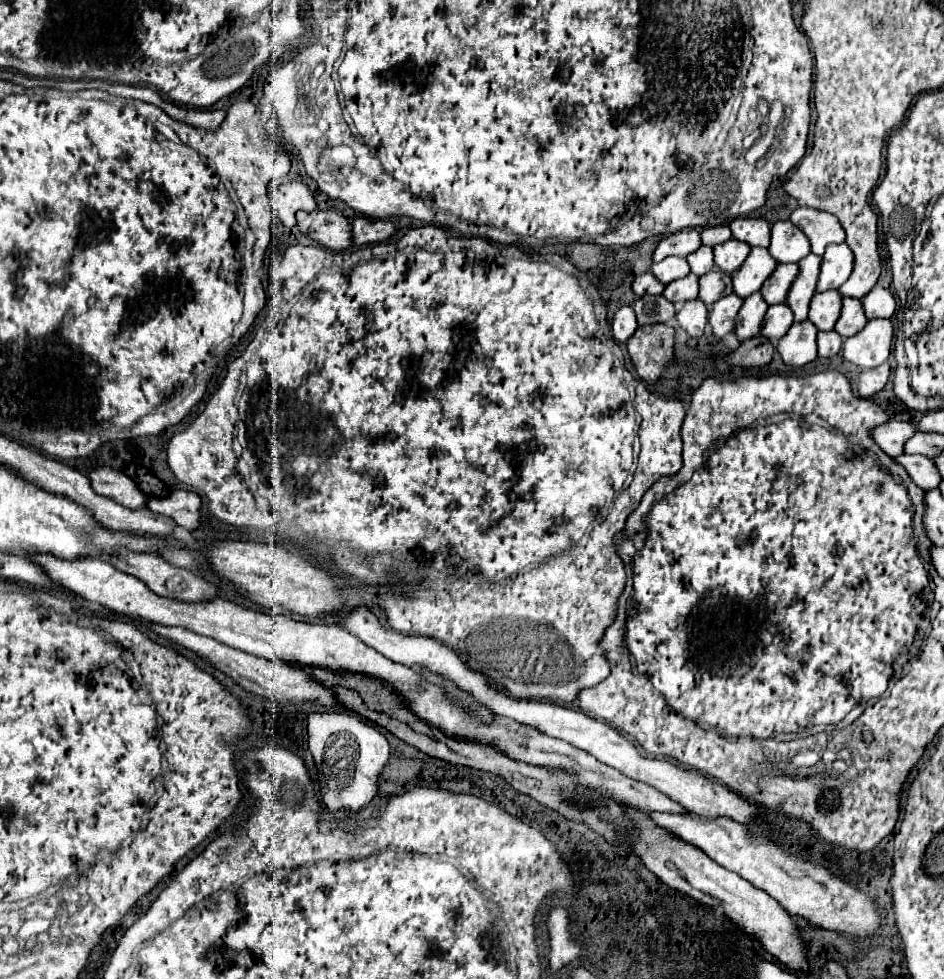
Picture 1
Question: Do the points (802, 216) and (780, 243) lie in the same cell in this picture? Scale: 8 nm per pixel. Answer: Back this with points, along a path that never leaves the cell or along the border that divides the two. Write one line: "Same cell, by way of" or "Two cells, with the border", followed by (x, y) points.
Two cells, with the border (788, 218), (791, 220), (791, 223), (795, 225), (795, 227), (799, 227), (799, 229), (808, 237), (808, 240), (811, 244), (812, 252)

